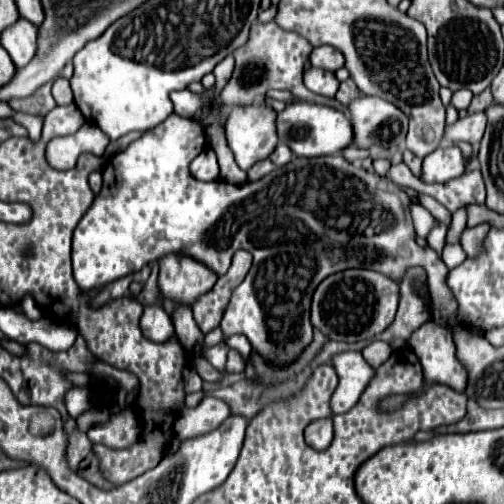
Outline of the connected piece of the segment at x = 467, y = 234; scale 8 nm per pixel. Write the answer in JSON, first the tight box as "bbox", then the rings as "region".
{"bbox":[461,224,489,258],"region":[[[479,224],[479,226],[475,226],[475,228],[463,232],[461,248],[465,250],[467,258],[475,258],[475,256],[479,256],[479,252],[481,252],[481,244],[483,244],[487,232],[489,232],[489,226],[487,226],[487,224]]]}

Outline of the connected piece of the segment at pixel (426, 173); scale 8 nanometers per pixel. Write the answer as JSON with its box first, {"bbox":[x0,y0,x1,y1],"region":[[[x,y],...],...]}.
{"bbox":[423,146,465,182],"region":[[[457,146],[437,148],[423,160],[423,182],[447,182],[465,172],[465,160]]]}

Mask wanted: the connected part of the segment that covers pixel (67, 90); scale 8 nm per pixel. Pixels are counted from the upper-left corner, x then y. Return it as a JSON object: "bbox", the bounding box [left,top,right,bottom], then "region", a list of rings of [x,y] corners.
{"bbox":[51,78,73,105],"region":[[[58,78],[51,89],[52,96],[58,105],[68,105],[73,102],[73,93],[69,80]]]}

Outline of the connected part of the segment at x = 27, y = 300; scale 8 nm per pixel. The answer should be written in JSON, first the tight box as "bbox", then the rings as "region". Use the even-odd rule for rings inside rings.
{"bbox":[21,296,41,320],"region":[[[25,296],[23,302],[21,302],[21,308],[23,308],[23,312],[25,312],[25,316],[27,316],[29,320],[39,320],[41,312],[39,312],[39,308],[37,308],[33,296]]]}

